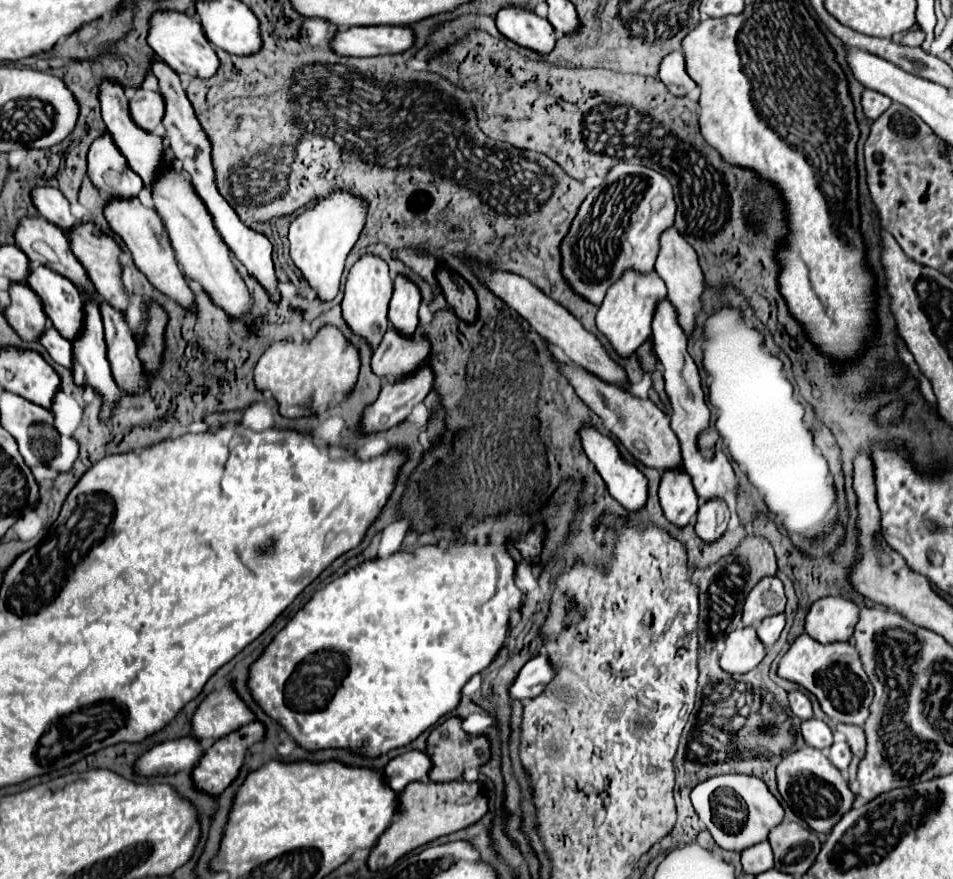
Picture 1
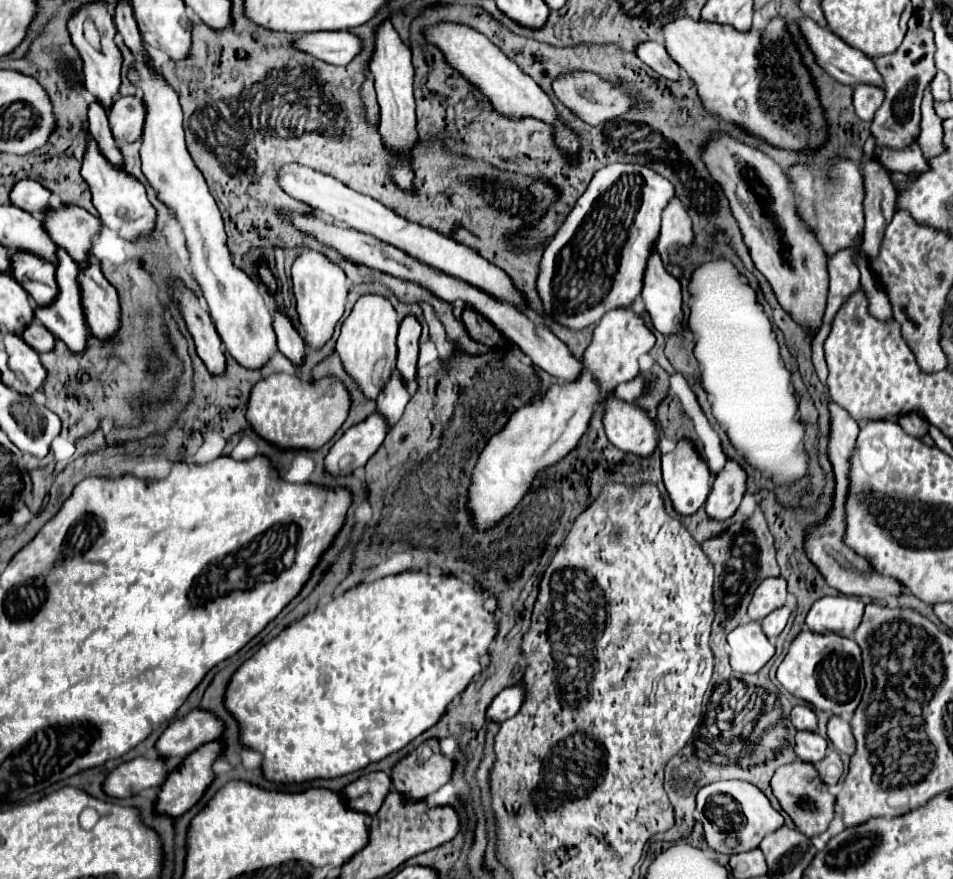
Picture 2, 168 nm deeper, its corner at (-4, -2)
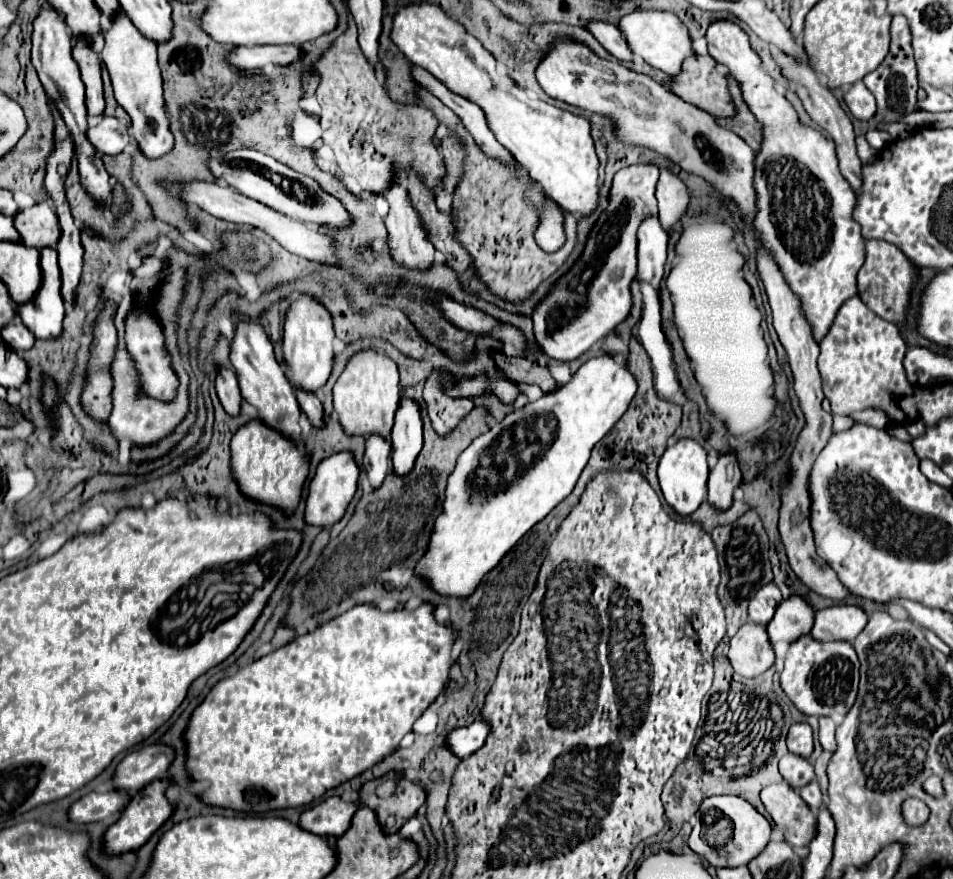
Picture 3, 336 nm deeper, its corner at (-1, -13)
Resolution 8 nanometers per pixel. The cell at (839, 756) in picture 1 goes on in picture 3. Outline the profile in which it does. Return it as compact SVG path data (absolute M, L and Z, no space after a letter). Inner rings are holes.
M816 781L808 783L806 787L802 787L800 789L800 797L806 801L808 807L812 807L814 813L818 813L818 809L824 805L824 795L822 795L822 791L820 791L820 787L818 787Z

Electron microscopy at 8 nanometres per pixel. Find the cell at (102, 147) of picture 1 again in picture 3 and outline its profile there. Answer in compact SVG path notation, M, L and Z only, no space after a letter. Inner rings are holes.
M84 37L80 41L74 41L72 47L72 57L80 69L80 77L86 85L86 107L88 115L102 115L104 111L104 95L102 95L102 79L100 79L100 59L98 53L94 51Z

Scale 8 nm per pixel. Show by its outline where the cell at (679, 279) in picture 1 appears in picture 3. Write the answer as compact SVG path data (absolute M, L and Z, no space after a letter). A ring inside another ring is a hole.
M660 169L656 183L656 199L660 211L660 223L666 231L684 215L688 205L688 189L670 169Z

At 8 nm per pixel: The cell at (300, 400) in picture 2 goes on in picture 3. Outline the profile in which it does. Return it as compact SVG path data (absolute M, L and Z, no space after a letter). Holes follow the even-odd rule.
M250 421L232 437L230 469L244 497L292 515L300 503L300 491L308 475L308 455L294 441L282 437L262 421Z

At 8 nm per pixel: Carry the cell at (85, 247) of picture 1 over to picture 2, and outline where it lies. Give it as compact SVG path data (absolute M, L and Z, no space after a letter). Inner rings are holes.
M65 206L59 210L47 212L45 228L47 228L51 240L57 246L63 246L81 270L89 266L93 236L101 234L99 218L91 216L83 208Z

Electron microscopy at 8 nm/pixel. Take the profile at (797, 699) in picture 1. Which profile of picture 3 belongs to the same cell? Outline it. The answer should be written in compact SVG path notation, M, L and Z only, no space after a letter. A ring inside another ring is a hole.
M794 723L788 733L788 751L808 759L812 755L812 727L808 723Z

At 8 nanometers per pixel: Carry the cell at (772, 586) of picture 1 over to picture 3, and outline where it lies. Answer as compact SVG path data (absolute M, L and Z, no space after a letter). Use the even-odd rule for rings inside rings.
M774 583L762 585L762 587L752 595L750 609L748 609L750 621L752 621L752 623L758 623L758 625L768 625L768 623L772 621L772 617L774 617L776 607L780 605L780 601L782 601L780 589L778 589Z

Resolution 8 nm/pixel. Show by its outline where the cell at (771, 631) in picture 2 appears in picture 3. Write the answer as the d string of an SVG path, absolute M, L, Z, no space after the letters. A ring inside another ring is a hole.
M800 595L784 599L776 609L774 619L768 623L770 641L792 643L802 635L810 633L814 625L814 613L816 609L812 609L812 605L808 605L808 601L804 601L804 597Z

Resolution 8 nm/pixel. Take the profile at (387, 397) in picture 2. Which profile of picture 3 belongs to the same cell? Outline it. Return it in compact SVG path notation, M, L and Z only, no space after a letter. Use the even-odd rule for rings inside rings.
M368 437L366 453L364 453L364 469L368 473L372 489L380 489L384 477L390 471L390 441L382 441L382 437Z

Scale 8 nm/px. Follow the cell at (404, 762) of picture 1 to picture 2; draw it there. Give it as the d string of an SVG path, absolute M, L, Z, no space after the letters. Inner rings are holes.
M371 772L361 776L343 788L343 794L349 800L349 806L359 812L375 814L383 804L383 798L391 792L391 774L389 772Z

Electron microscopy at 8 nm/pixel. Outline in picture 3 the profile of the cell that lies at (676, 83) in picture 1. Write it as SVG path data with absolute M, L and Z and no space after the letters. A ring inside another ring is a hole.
M588 21L586 31L594 35L594 39L608 51L612 53L618 61L634 61L632 51L628 49L628 45L624 43L622 33L618 31L618 27L614 27L608 21Z

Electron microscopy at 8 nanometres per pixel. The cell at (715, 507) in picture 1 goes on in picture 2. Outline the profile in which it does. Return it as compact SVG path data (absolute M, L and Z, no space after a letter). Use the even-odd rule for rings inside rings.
M727 460L725 470L721 470L715 478L711 494L705 502L707 516L715 520L729 520L745 492L745 472L735 460Z

